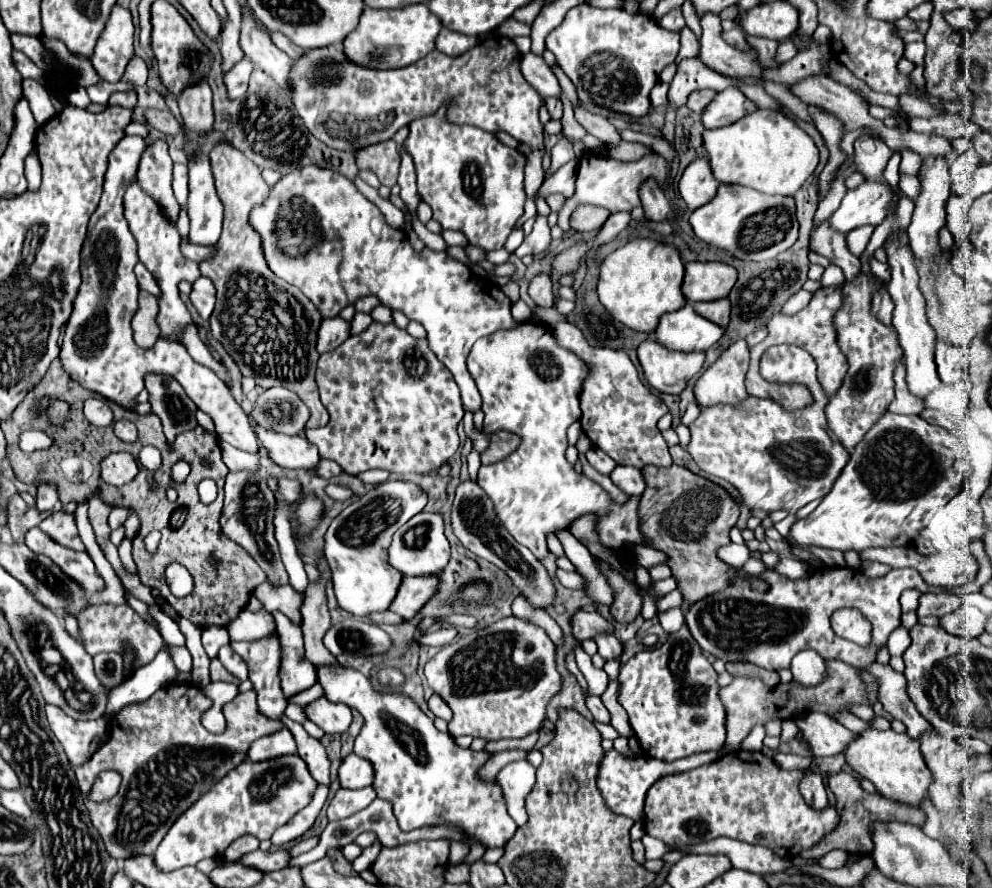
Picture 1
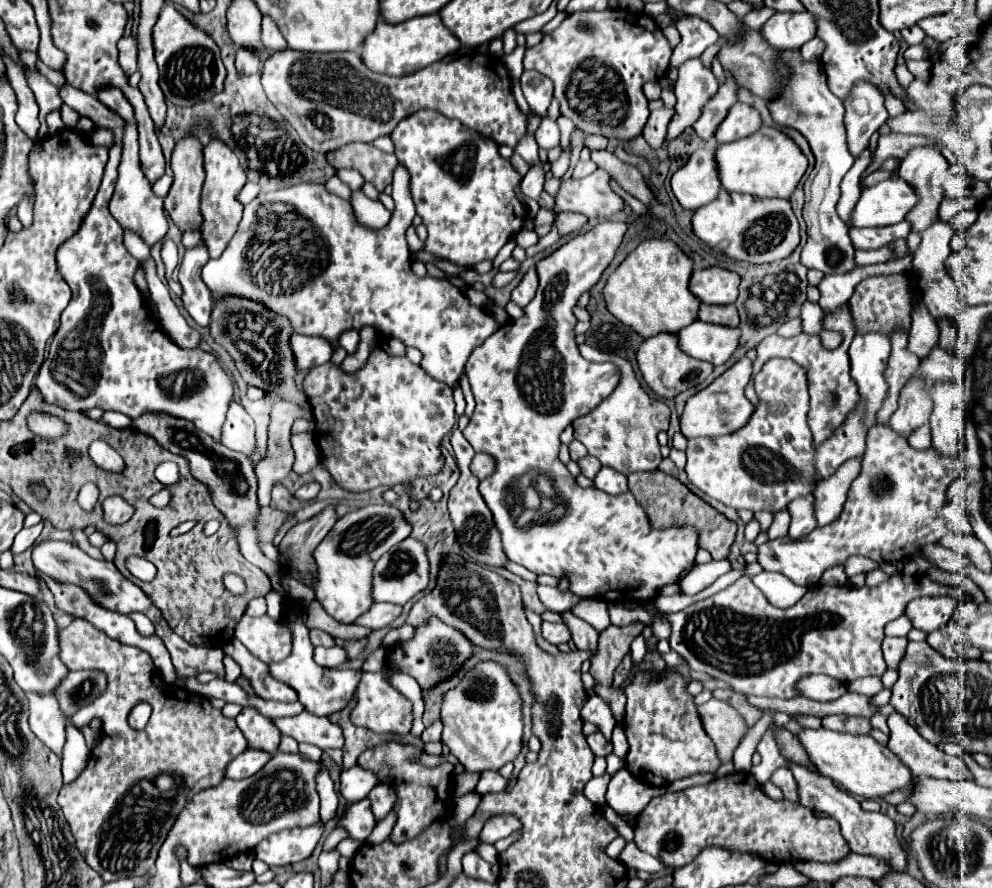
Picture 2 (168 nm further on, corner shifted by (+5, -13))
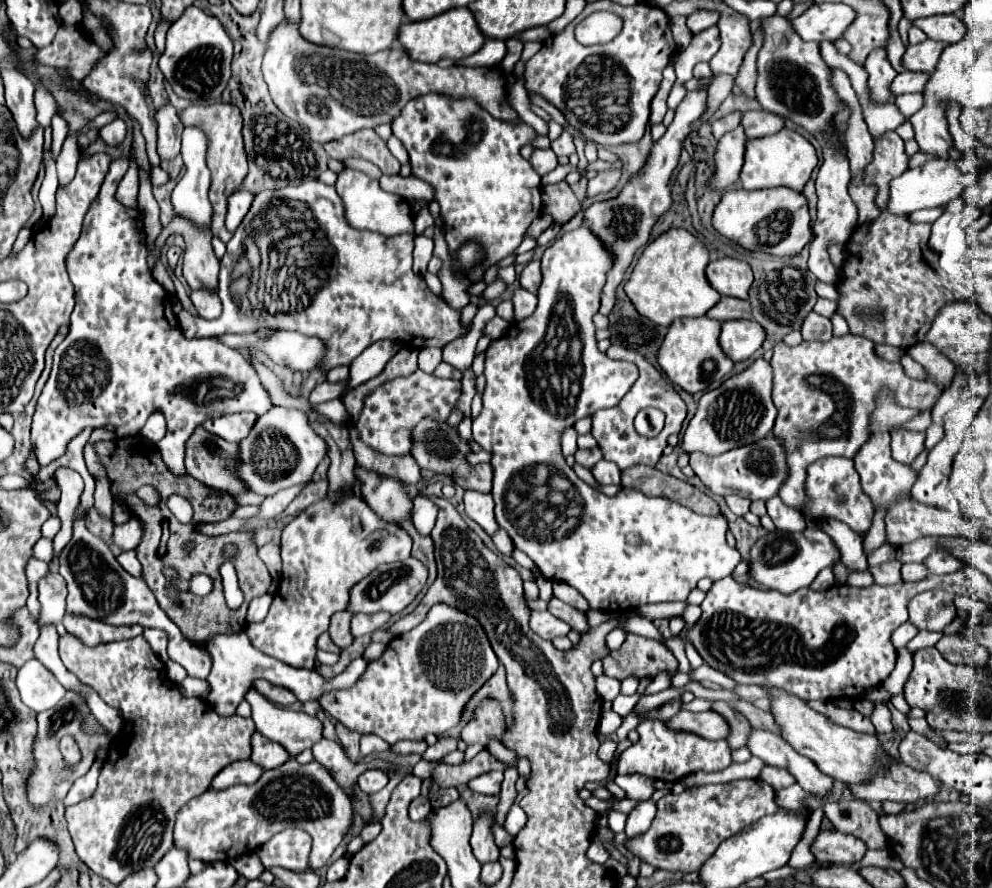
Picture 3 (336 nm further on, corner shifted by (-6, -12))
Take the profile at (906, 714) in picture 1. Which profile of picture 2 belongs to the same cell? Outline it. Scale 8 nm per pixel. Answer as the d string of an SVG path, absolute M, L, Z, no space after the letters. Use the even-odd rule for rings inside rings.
M890 714L888 718L888 726L890 726L890 742L888 748L910 768L912 776L932 776L932 778L946 778L946 780L974 780L972 772L968 770L968 766L962 762L962 758L958 756L948 756L942 750L938 750L934 744L930 744L928 740L924 740L902 714Z

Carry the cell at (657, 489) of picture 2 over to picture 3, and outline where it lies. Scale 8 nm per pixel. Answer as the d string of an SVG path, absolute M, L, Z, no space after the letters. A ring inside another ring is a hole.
M631 467L623 471L623 487L635 487L649 497L667 497L701 515L721 515L719 505L687 481L661 473L655 467Z

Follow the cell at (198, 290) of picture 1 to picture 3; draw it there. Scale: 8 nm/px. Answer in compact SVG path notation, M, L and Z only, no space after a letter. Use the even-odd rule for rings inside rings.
M193 291L191 301L197 309L197 315L203 319L217 319L221 315L221 301L217 293L207 293L207 291Z

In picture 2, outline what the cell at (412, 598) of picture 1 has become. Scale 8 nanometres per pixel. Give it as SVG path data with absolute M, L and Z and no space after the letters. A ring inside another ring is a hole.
M374 604L368 612L364 612L360 618L356 618L354 624L370 628L370 630L378 630L388 626L398 614L402 612L402 606L392 606L392 604Z

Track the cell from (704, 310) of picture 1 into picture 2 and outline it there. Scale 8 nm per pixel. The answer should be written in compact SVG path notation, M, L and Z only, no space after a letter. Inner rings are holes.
M702 304L700 306L700 320L734 328L734 326L740 324L740 314L738 314L738 308L734 304L726 304L726 306Z

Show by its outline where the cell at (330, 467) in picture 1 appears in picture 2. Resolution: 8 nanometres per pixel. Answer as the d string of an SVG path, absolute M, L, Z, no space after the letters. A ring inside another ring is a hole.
M308 482L300 490L296 490L294 496L302 502L308 502L308 500L314 500L318 496L318 492L320 492L320 484L318 482Z

